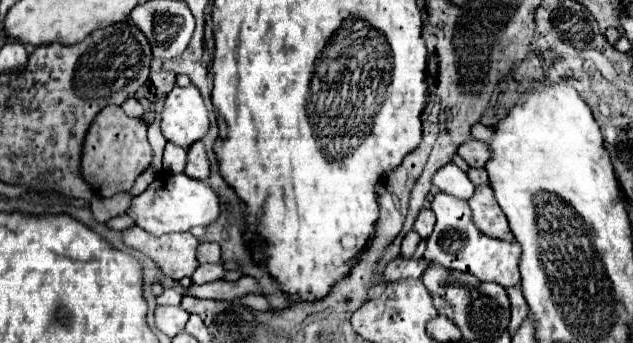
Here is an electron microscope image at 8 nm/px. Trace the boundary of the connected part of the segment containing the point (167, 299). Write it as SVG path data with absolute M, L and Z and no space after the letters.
M166 288L160 295L156 297L158 305L180 305L182 295L172 288Z

